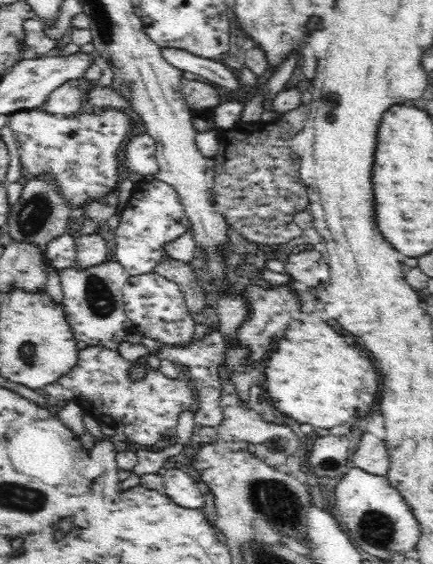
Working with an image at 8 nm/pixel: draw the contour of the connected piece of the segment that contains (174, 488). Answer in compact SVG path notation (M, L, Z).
M178 468L162 470L159 475L162 477L160 491L167 499L179 507L198 510L203 508L203 494L193 478Z

